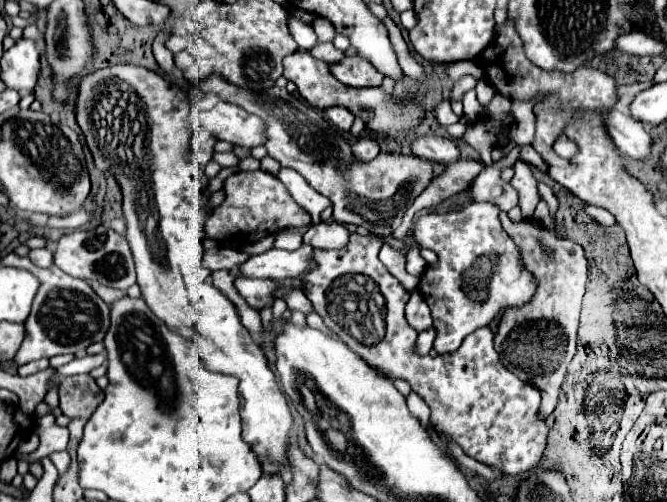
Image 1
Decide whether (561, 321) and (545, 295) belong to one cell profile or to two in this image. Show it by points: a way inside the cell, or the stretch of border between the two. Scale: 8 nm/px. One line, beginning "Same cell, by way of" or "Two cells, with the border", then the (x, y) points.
Same cell, by way of (558, 300), (546, 303)

